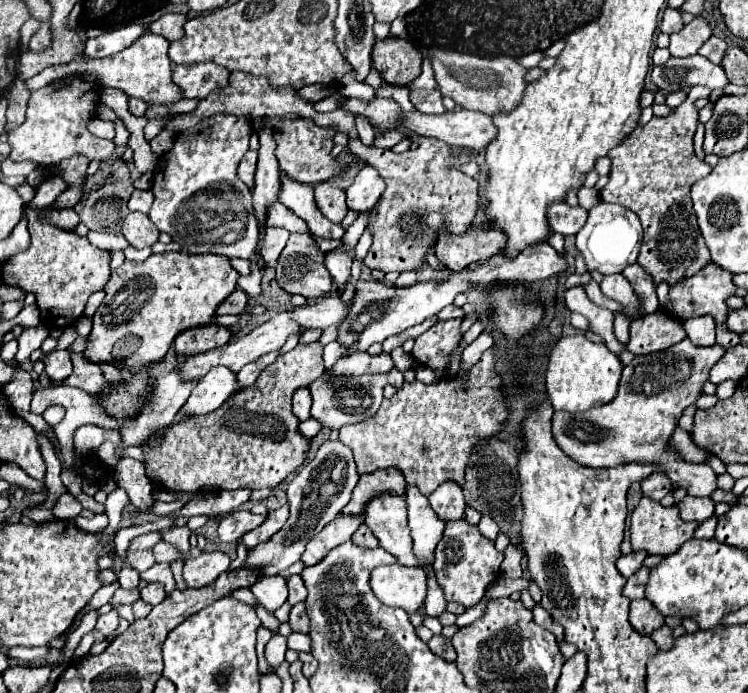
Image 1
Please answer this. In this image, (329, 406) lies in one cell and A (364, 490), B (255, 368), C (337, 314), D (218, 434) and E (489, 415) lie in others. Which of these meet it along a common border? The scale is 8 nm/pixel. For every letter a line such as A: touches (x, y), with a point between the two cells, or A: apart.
A: apart
B: apart
C: apart
D: touches (317, 378)
E: touches (365, 418)

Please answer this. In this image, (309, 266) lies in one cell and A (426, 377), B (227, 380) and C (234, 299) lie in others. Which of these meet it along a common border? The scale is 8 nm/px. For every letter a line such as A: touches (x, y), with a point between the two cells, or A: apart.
A: apart
B: apart
C: apart

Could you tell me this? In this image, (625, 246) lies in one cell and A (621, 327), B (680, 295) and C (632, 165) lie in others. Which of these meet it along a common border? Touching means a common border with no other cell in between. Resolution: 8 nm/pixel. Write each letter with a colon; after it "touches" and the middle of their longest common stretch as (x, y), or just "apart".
A: apart
B: apart
C: touches (637, 217)

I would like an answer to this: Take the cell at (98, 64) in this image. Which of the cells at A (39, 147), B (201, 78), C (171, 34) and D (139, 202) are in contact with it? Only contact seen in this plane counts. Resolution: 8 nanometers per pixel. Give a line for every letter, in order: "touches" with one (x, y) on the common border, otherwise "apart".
A: touches (66, 77)
B: touches (175, 83)
C: touches (159, 35)
D: apart

